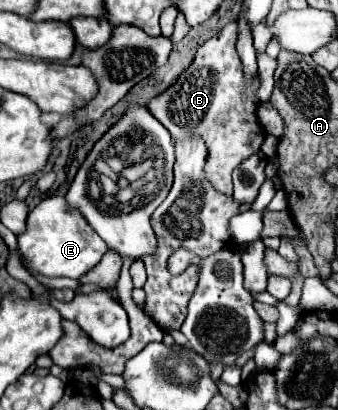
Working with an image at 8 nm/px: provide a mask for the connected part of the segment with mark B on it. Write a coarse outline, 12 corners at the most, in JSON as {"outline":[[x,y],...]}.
{"outline":[[237,22],[199,46],[149,102],[173,142],[203,138],[205,178],[231,172],[265,140],[245,86]]}

